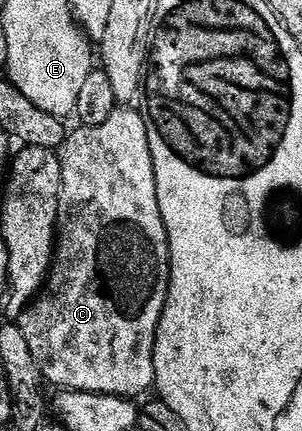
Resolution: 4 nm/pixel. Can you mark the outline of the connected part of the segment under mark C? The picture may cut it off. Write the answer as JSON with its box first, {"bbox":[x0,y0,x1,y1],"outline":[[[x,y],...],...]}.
{"bbox":[17,106,171,398],"outline":[[[119,106],[116,107],[113,114],[109,114],[107,122],[101,122],[101,126],[89,126],[88,128],[76,127],[76,132],[72,131],[67,139],[63,141],[62,148],[58,149],[57,155],[61,162],[61,194],[59,195],[59,222],[57,225],[57,243],[55,245],[55,255],[49,264],[49,273],[51,272],[51,284],[47,284],[43,288],[40,296],[36,295],[31,303],[23,309],[23,313],[17,317],[17,323],[20,330],[25,334],[25,342],[29,342],[29,346],[35,355],[35,361],[39,367],[39,373],[43,375],[44,381],[48,385],[51,384],[67,384],[74,391],[80,392],[103,392],[106,396],[126,396],[128,398],[139,398],[142,392],[151,392],[155,386],[155,335],[157,334],[157,326],[161,322],[161,314],[165,310],[165,302],[167,301],[167,291],[171,285],[171,255],[169,254],[169,242],[167,241],[167,231],[165,230],[165,222],[161,218],[161,206],[157,202],[157,182],[155,181],[155,171],[153,170],[153,158],[149,150],[149,134],[145,126],[145,115],[139,112],[135,106]]]}

